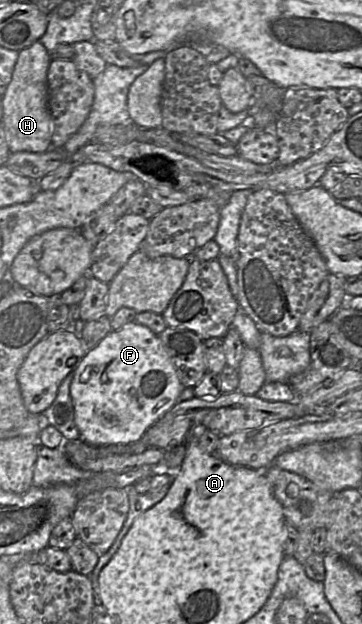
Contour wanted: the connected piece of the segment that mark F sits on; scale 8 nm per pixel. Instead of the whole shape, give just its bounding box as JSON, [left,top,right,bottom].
[70,322,185,446]

